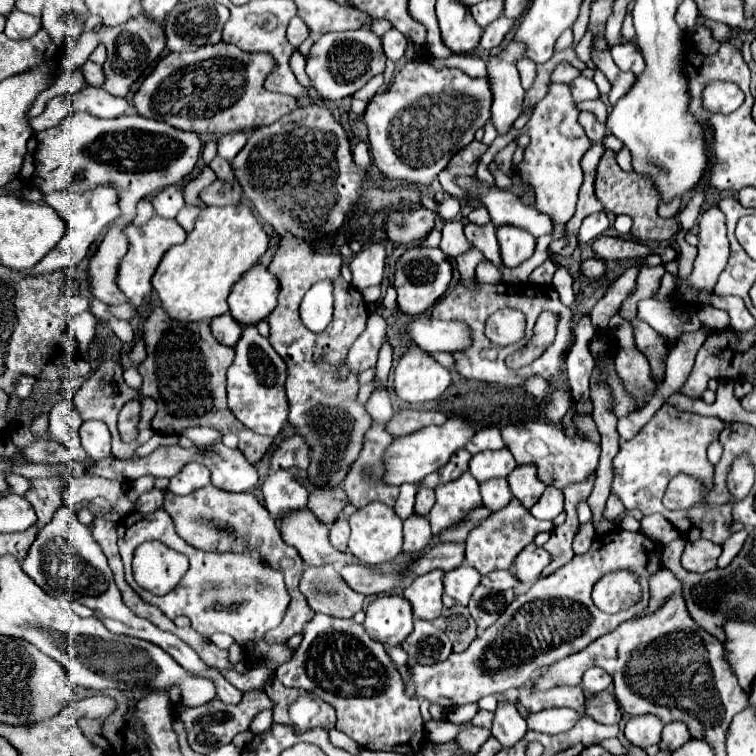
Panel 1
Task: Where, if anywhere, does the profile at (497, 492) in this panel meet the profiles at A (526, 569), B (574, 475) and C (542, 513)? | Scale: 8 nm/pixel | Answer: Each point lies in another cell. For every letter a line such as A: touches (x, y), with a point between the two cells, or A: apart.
A: apart
B: apart
C: apart

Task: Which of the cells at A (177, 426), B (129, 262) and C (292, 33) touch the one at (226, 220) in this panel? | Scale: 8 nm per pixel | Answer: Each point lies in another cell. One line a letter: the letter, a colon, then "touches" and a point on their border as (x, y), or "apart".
A: touches (177, 320)
B: touches (162, 258)
C: apart

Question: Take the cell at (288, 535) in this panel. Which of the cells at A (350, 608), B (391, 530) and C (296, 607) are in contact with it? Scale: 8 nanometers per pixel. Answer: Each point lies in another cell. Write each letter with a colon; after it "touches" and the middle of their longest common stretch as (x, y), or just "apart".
A: touches (321, 565)
B: touches (353, 557)
C: touches (289, 545)

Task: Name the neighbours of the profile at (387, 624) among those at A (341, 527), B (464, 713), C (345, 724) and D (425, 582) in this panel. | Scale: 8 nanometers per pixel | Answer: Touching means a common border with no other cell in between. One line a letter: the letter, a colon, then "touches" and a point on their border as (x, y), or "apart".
A: apart
B: apart
C: touches (372, 638)
D: touches (409, 602)

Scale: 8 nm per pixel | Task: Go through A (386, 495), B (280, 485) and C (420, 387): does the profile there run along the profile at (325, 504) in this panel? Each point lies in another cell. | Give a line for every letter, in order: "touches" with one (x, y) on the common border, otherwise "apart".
A: touches (346, 494)
B: touches (308, 496)
C: apart

